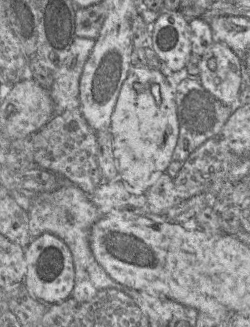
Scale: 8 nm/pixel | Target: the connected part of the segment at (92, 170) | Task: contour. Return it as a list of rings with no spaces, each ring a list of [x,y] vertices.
[[[80,107],[55,114],[33,135],[33,160],[38,168],[55,173],[91,195],[103,182],[97,158],[97,132],[89,125]]]

